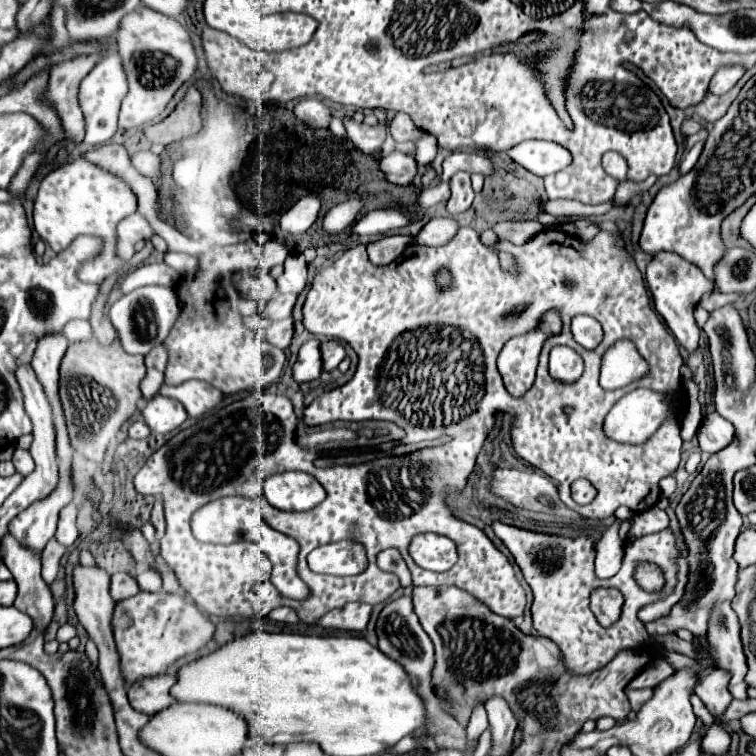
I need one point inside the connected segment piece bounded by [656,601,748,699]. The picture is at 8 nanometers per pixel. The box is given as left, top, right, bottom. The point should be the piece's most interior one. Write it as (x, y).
(724, 652)

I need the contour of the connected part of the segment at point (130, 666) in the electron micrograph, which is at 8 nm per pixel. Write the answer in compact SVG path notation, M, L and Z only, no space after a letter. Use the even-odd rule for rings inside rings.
M182 591L178 593L146 593L116 603L112 615L112 629L122 661L122 675L126 683L136 683L146 677L164 675L178 659L194 655L214 637L216 625L192 603Z

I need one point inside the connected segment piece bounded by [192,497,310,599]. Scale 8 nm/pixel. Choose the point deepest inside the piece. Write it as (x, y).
(229, 519)

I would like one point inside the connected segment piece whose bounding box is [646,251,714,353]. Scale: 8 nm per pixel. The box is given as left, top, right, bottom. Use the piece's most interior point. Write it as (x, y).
(676, 285)

